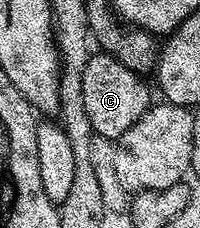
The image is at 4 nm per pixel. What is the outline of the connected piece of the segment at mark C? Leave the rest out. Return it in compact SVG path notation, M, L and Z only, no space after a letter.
M109 51L91 52L84 67L84 107L88 107L88 119L99 137L117 142L144 115L152 104L150 89L145 85L143 74L130 71Z

